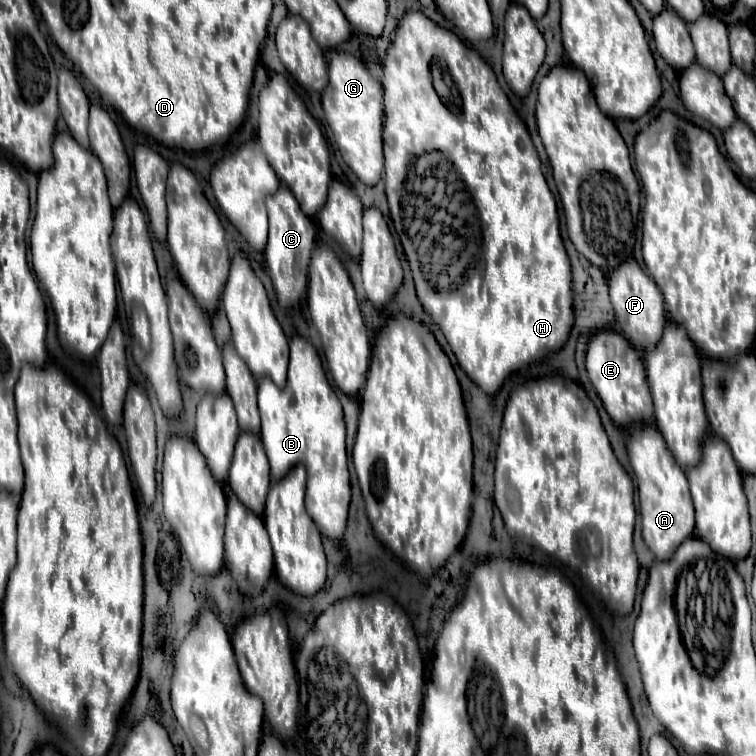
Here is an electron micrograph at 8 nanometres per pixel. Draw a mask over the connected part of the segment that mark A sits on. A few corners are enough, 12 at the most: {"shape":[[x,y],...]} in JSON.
{"shape":[[656,427],[632,429],[644,543],[668,561],[694,535],[684,469]]}

